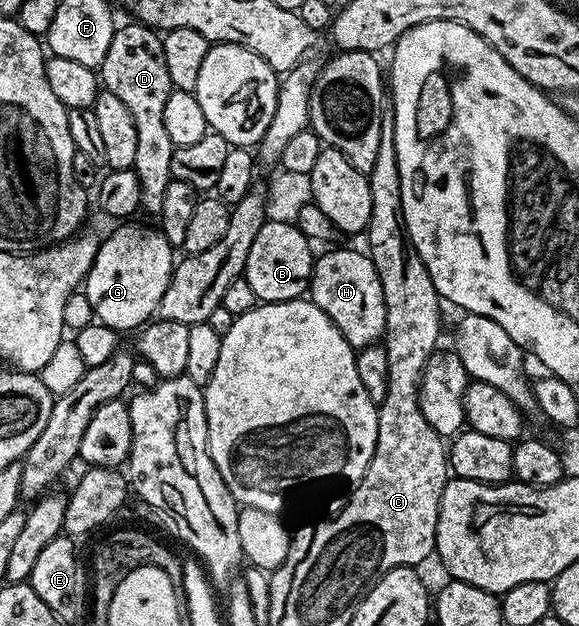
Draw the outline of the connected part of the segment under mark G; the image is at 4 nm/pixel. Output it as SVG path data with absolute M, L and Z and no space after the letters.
M133 222L122 223L122 228L98 243L83 281L83 291L87 302L91 302L94 317L118 334L140 329L154 319L175 267L174 247L161 231L129 223Z

